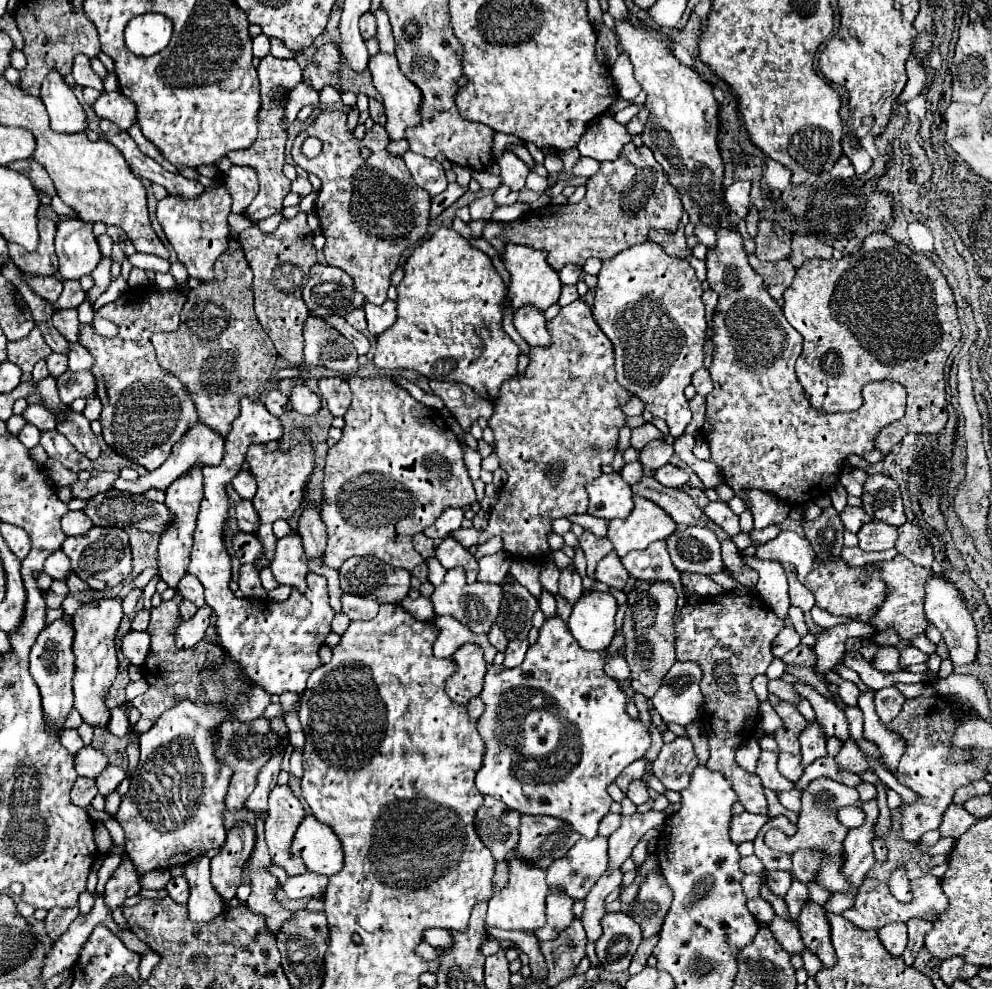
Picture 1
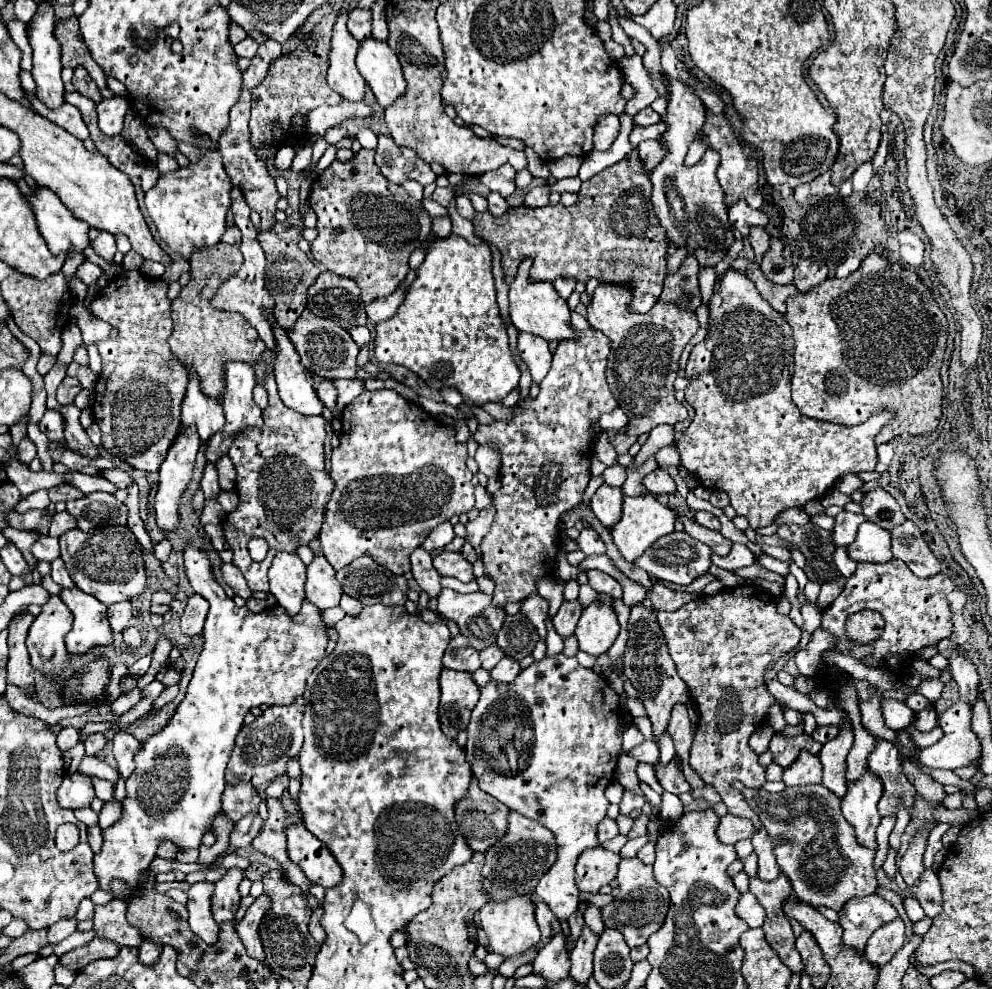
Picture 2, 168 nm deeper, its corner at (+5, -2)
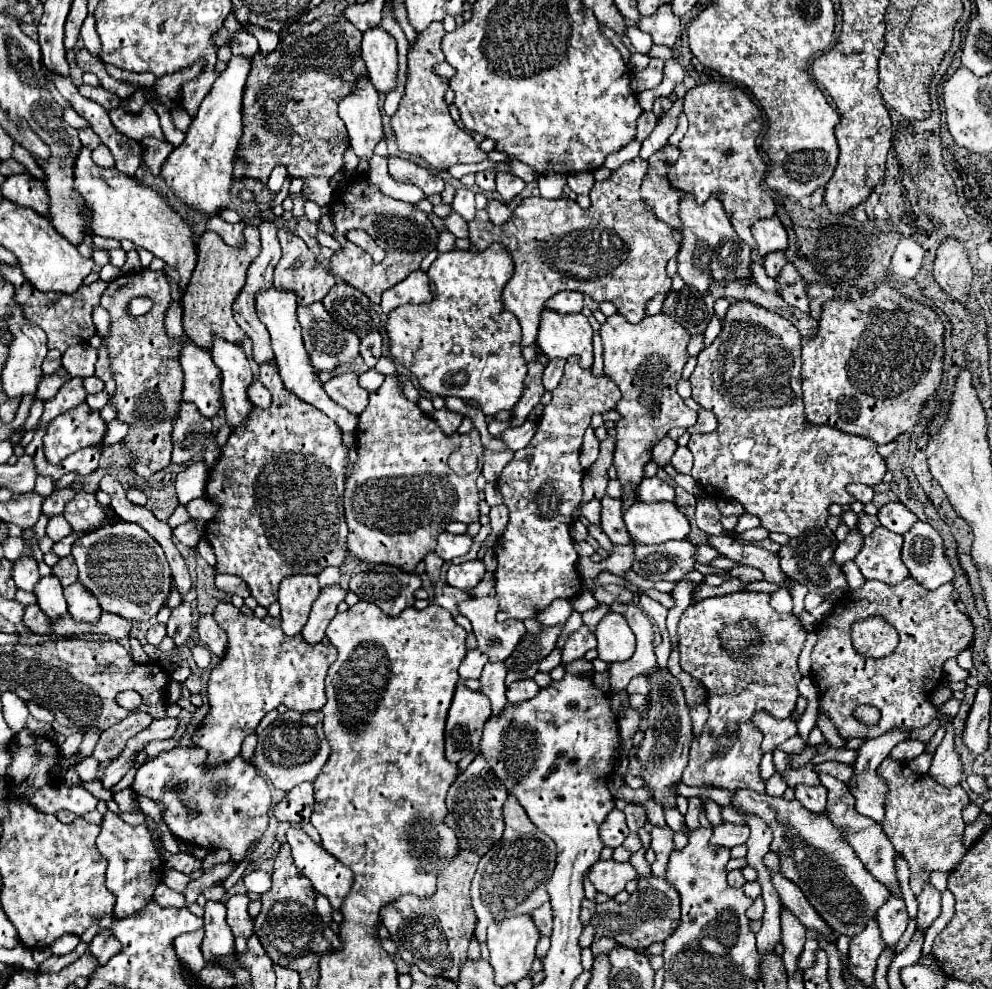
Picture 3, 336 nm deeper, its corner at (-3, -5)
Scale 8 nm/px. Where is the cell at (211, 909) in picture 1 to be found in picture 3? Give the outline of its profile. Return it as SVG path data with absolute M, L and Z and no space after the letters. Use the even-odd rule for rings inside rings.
M206 900L204 906L204 942L202 954L204 960L216 964L216 958L234 952L234 936L226 924L224 902Z

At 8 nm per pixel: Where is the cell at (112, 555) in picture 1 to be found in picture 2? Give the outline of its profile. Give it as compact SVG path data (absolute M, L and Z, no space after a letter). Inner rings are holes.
M128 525L96 527L88 533L72 529L60 537L60 547L62 559L76 587L82 589L84 593L94 595L106 607L126 599L134 599L146 591L146 569L142 547L134 537L134 533L128 529Z

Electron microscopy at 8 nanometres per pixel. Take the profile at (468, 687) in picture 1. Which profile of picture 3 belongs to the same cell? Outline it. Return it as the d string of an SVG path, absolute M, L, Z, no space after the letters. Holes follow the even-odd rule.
M460 682L456 686L446 720L446 758L450 762L458 762L468 752L478 750L482 726L488 720L488 716L488 698L482 692L470 690Z

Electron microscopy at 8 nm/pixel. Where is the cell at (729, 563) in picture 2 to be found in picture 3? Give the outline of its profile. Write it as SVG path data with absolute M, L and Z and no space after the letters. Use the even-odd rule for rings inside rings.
M700 544L700 546L698 546L696 560L698 560L700 564L712 564L716 558L720 558L720 554L716 552L716 548L712 548L710 544Z

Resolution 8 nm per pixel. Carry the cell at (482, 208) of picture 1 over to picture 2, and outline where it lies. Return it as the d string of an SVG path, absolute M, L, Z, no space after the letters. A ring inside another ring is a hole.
M458 195L456 197L456 211L462 215L462 217L466 217L466 219L472 219L474 217L474 207L472 207L472 203L470 203L470 199L466 197L466 195Z

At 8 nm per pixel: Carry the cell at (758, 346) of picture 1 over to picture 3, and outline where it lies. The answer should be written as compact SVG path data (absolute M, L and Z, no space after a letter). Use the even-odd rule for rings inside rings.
M738 300L734 302L724 320L722 320L722 332L716 336L716 340L706 346L700 354L698 354L698 364L690 376L692 382L692 398L702 406L702 408L710 408L714 412L714 416L718 418L718 428L710 434L692 434L688 448L694 454L694 468L692 468L692 478L704 488L704 492L710 498L732 498L738 500L744 506L744 512L758 516L762 526L768 532L784 532L790 538L800 536L804 530L808 528L822 528L826 526L826 518L828 518L828 506L830 504L840 504L840 506L848 506L850 502L854 502L854 498L846 492L846 484L850 482L862 482L866 486L874 486L878 482L882 482L884 474L886 474L886 464L884 458L878 454L878 446L874 440L862 438L862 436L852 436L846 432L840 432L838 428L832 426L822 426L822 424L810 424L804 416L804 406L802 406L802 382L800 382L800 332L796 330L796 326L792 322L788 322L786 318L778 316L776 312L770 312L754 302L748 300Z

